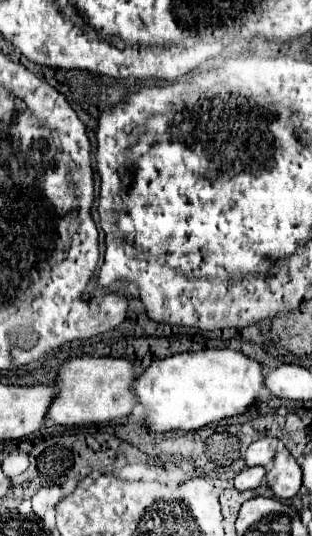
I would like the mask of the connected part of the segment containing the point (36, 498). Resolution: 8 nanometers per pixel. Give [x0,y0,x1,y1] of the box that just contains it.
[31,485,61,517]

